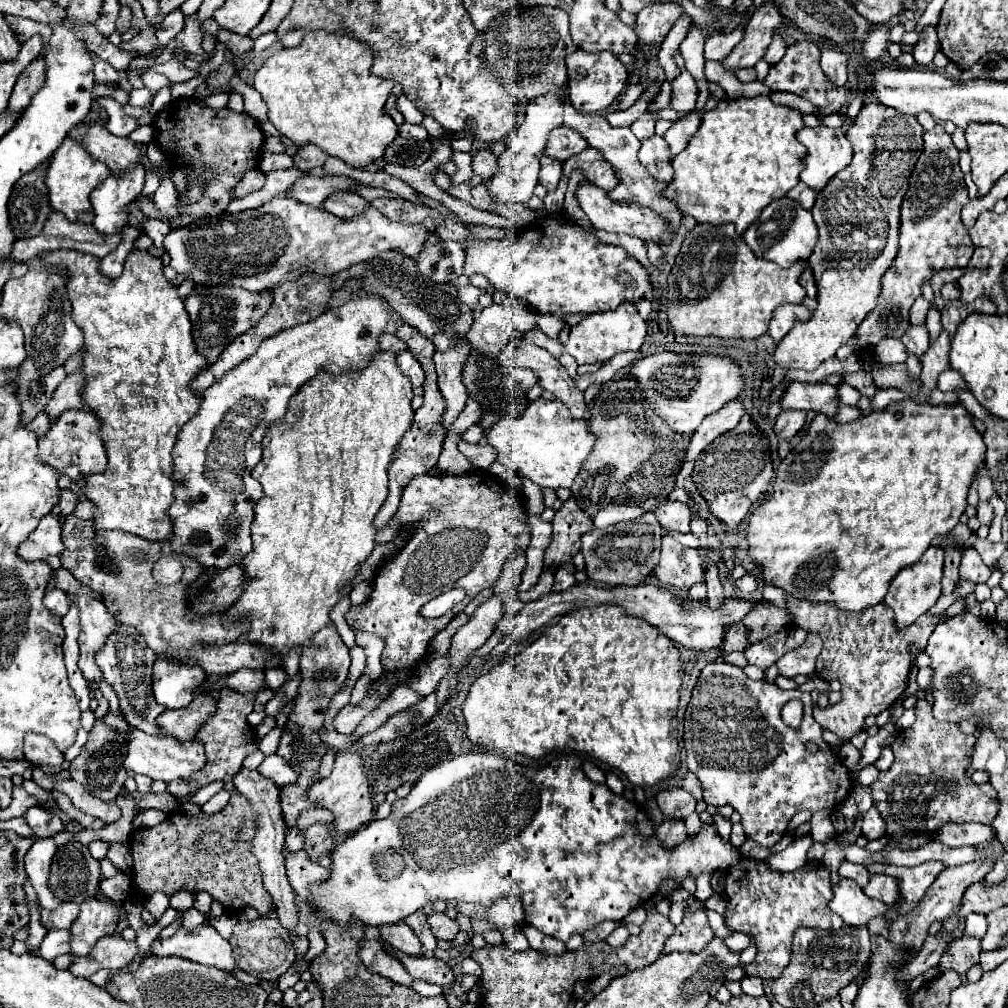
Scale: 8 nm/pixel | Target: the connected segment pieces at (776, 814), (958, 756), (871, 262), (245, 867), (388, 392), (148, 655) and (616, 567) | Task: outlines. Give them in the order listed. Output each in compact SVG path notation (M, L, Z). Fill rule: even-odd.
M719 660L707 664L701 670L685 712L683 742L687 750L687 768L699 778L705 792L705 802L711 806L731 806L733 810L737 810L741 814L745 836L753 838L765 848L775 846L785 836L791 818L799 810L819 812L837 808L853 790L849 770L835 754L831 754L829 746L823 742L821 726L813 720L811 708L813 698L809 692L781 690L777 684L771 682L755 682L745 676L743 668ZM791 698L799 698L805 706L799 730L785 726L781 720L781 708ZM807 742L813 742L823 750L813 754L805 748Z
M937 722L937 726L925 730L905 730L901 738L895 738L891 742L891 750L895 754L895 762L887 772L879 772L877 782L871 786L875 808L879 810L881 818L887 824L885 834L891 838L887 846L901 846L903 850L919 848L919 844L931 842L931 834L947 822L981 822L991 824L999 812L999 800L993 786L979 786L969 776L965 776L965 770L969 766L969 752L975 744L975 736L967 736L959 730L957 724L949 722Z
M867 90L863 110L853 120L845 136L853 146L853 160L829 182L829 188L825 188L825 192L817 194L817 202L813 206L813 218L819 230L819 240L807 262L813 270L813 278L817 284L819 306L807 322L797 322L773 352L775 364L787 370L799 368L811 372L821 362L835 356L835 352L855 334L857 324L861 324L861 320L877 306L877 296L881 292L881 276L893 262L893 256L897 256L897 226L901 200L909 188L907 180L915 168L915 162L921 156L923 128L915 116L905 116L895 108L881 108L881 104L873 100L873 90Z
M233 790L229 804L217 814L171 814L165 822L153 828L139 828L131 834L133 854L133 884L143 896L163 892L167 896L187 890L191 894L209 892L227 912L237 912L245 906L257 908L261 916L273 910L273 900L261 884L257 858L251 854L255 834L255 814L251 804Z
M377 350L369 362L367 368L363 370L349 370L349 372L341 372L339 376L329 376L329 372L317 372L317 376L313 376L313 380L305 382L299 392L293 396L289 410L285 414L283 420L273 422L265 434L263 440L263 458L261 462L253 468L253 478L261 482L263 490L265 490L265 498L257 504L255 508L255 520L253 520L253 528L251 528L251 538L253 538L253 550L249 552L249 556L245 556L245 560L241 562L241 566L245 568L245 572L251 576L251 582L245 586L245 592L241 594L241 598L229 608L229 614L225 618L225 626L231 626L231 620L237 614L243 614L245 618L249 618L251 622L251 632L241 636L243 640L251 640L251 642L259 642L269 646L275 652L275 658L269 662L271 668L281 666L285 654L289 652L291 646L309 646L313 632L321 630L327 622L329 622L329 610L339 602L343 588L355 578L359 566L369 558L369 554L375 548L375 536L377 530L373 528L373 518L379 512L381 504L387 498L387 466L393 458L395 446L399 444L399 440L403 438L403 434L409 430L411 422L413 422L413 410L411 410L411 398L413 398L413 390L411 390L411 382L409 378L399 370L395 354L393 352L383 352Z
M119 624L117 632L109 636L109 644L105 644L103 652L97 654L97 664L105 676L105 682L113 686L121 700L121 712L125 714L125 720L129 726L145 732L145 734L161 734L157 716L165 710L155 702L153 690L151 690L151 666L153 666L155 652L149 652L145 648L145 640L141 632L137 632L133 626Z
M647 512L637 522L627 522L627 524L641 524L641 536L617 532L615 528L607 528L607 530L595 528L585 536L581 536L581 542L583 542L581 554L585 558L587 578L609 586L639 586L645 582L647 576L651 576L653 568L659 562L663 528L661 524L657 524L657 518L653 516L653 512Z

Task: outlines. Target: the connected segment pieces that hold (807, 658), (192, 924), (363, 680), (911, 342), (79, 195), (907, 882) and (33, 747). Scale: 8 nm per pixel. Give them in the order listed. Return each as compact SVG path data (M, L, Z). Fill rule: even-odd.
M809 634L809 640L801 648L785 654L785 658L777 662L777 668L787 678L793 678L797 674L811 676L815 672L819 652L821 652L821 638L817 634Z
M189 908L185 912L185 916L183 916L183 928L185 930L193 930L193 928L201 926L203 922L205 922L205 916L199 910L195 910L195 908Z
M362 675L357 680L357 682L352 690L350 704L356 705L356 704L360 703L361 700L363 700L363 698L365 698L365 696L368 693L370 682L371 682L370 679L365 675Z
M911 326L909 332L905 332L905 336L901 338L901 342L905 344L907 354L913 354L921 360L921 356L927 352L929 348L929 334L925 326Z
M63 140L63 144L57 148L57 152L51 158L51 166L47 172L47 184L49 184L49 200L51 206L57 212L63 212L71 222L85 222L91 224L93 222L93 208L89 202L89 194L91 190L103 182L107 176L111 174L111 170L95 160L91 154L87 154L77 142L73 140Z
M923 862L919 866L894 866L871 864L866 866L869 873L886 873L899 880L901 900L897 902L897 914L909 914L927 892L927 888L935 882L939 872L945 868L941 862Z
M35 732L25 734L23 752L29 762L37 762L39 766L61 766L65 760L49 738Z

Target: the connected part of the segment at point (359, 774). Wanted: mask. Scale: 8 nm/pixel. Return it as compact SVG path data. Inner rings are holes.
M343 752L335 758L335 766L329 778L321 780L319 784L313 784L309 790L309 800L323 804L323 808L331 810L335 820L335 832L337 834L353 834L363 824L367 824L373 816L373 800L369 796L369 782L363 772L363 758L353 752Z

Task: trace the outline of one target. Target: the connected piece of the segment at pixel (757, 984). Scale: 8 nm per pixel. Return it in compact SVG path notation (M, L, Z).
M743 978L741 980L741 990L747 996L763 996L763 980L757 978Z

